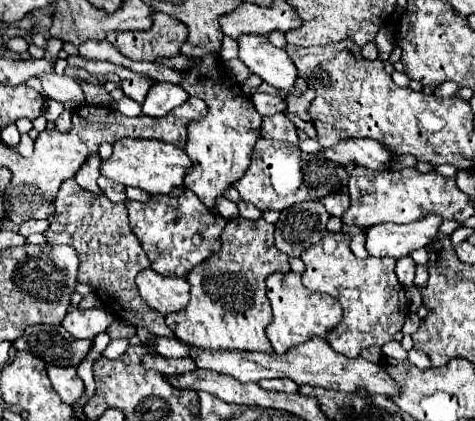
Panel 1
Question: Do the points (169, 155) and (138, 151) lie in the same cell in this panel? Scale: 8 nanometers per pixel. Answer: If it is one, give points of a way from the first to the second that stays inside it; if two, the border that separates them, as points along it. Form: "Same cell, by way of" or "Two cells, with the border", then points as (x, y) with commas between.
Same cell, by way of (159, 162)

